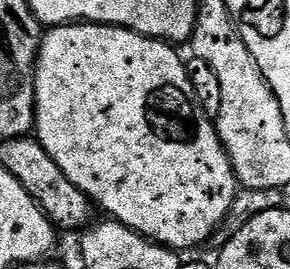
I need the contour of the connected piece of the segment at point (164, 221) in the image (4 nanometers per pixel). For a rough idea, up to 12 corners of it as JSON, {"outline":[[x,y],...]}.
{"outline":[[108,23],[44,32],[35,138],[179,253],[237,202],[186,60]]}

